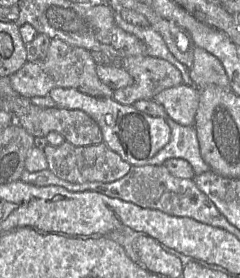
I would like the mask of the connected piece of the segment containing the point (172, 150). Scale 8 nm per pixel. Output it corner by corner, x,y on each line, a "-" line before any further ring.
169,116
165,120
171,129
170,140
149,160
149,164
163,165
170,158
183,158
190,163
196,175
209,170
201,156
195,126
181,125

